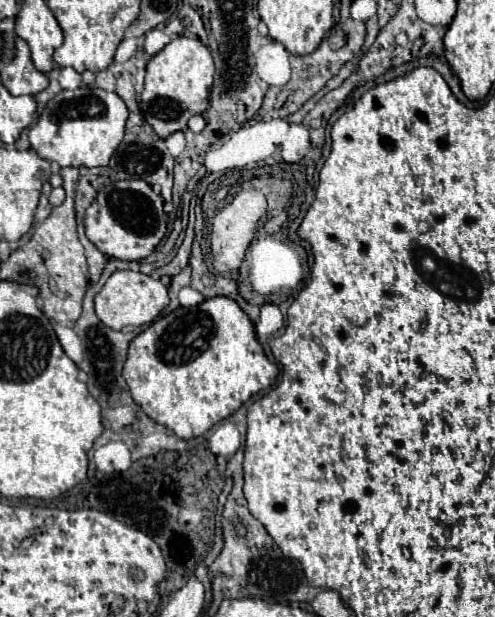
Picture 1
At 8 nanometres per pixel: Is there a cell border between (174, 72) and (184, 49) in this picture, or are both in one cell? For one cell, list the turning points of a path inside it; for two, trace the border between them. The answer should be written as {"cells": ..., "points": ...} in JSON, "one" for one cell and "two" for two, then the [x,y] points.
{"cells":"one","points":[[178,61]]}

